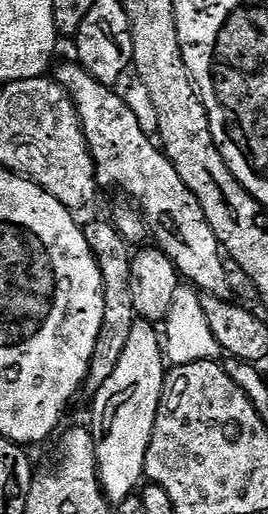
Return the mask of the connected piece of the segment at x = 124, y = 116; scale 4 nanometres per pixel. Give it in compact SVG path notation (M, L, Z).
M77 61L57 67L58 64L53 68L52 78L70 94L71 101L76 105L86 144L94 159L99 188L119 187L127 191L149 224L149 234L158 242L155 244L174 262L179 276L193 284L202 295L229 300L228 275L224 273L224 255L216 233L212 233L212 225L208 225L208 217L204 217L200 201L196 201L192 189L180 181L180 173L176 173L166 152L144 133L144 129L140 129L136 113L132 113L129 102L123 96L121 99L114 92L113 86L96 81L96 77L92 77Z

